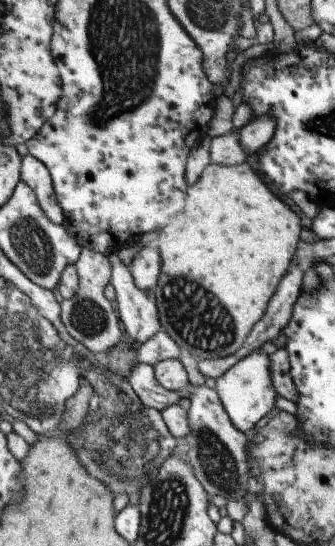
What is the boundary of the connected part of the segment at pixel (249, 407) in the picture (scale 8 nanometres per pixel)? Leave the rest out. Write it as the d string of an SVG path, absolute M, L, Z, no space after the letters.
M257 351L240 360L229 372L216 381L215 390L224 402L232 421L243 432L255 428L277 404L277 389L274 385L274 372L272 371L272 358L270 354Z

